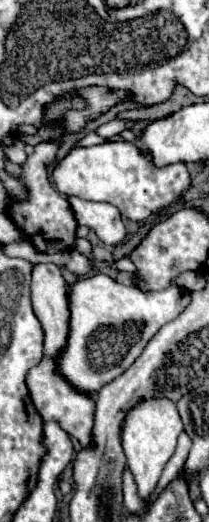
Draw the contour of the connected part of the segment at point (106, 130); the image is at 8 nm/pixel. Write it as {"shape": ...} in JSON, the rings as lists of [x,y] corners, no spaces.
{"shape":[[[114,119],[114,121],[106,123],[106,125],[102,125],[96,133],[98,133],[98,135],[102,135],[104,139],[112,139],[112,137],[120,135],[122,131],[132,129],[134,125],[136,125],[136,121],[132,121],[132,119]]]}

